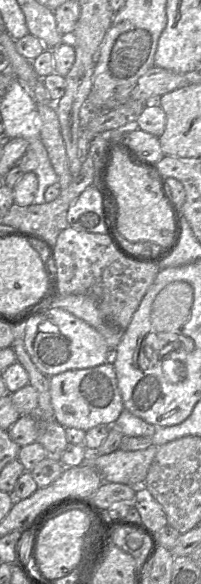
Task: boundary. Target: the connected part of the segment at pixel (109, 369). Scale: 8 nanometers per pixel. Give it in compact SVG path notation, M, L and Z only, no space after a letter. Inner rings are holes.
M111 362L91 368L67 370L49 377L54 418L64 427L87 431L99 424L114 425L124 409Z

